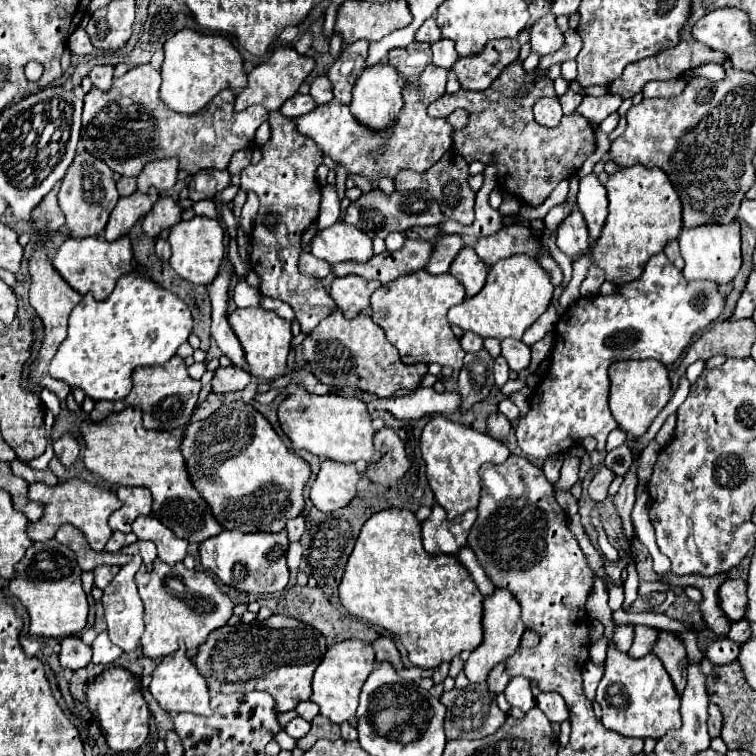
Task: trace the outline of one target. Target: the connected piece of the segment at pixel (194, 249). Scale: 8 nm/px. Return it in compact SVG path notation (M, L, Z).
M193 217L189 221L179 221L169 235L169 243L171 243L171 267L177 271L177 275L181 275L183 279L195 283L195 285L209 285L215 275L219 273L221 261L225 257L225 231L221 227L221 223L217 219L209 219L209 217Z

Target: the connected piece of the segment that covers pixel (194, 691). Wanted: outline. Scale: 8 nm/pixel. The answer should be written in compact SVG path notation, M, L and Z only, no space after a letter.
M179 649L167 657L163 657L163 661L157 665L157 669L153 671L153 681L149 685L151 695L159 701L161 709L165 709L171 715L189 711L195 715L211 715L211 707L209 707L209 689L207 683L203 679L203 675L197 671L195 663L185 655L185 649Z

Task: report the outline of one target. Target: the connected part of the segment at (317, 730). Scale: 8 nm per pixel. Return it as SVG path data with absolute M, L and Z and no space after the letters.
M317 715L313 719L313 723L311 723L311 731L303 739L297 741L297 747L307 751L317 739L331 739L331 741L335 741L339 737L341 737L339 735L339 725L327 721L327 717L323 717L323 715Z

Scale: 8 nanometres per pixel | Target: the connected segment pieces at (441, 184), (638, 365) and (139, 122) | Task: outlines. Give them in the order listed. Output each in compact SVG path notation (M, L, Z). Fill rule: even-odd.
M445 153L431 169L425 173L415 173L415 171L401 171L395 179L397 191L411 191L411 189L427 189L439 203L447 219L455 219L463 225L471 225L475 215L473 215L473 205L475 205L475 191L469 187L469 165L459 157L457 153Z
M655 359L615 361L609 369L609 377L611 377L609 407L619 429L627 431L633 437L643 435L671 397L671 379L667 367Z
M139 65L129 69L123 77L113 79L109 91L91 89L85 95L83 107L83 129L81 139L87 153L99 157L107 167L125 177L135 177L143 165L149 161L177 157L181 169L187 173L197 173L201 169L227 169L235 151L255 145L257 127L267 121L269 113L261 107L247 107L237 113L233 109L235 93L231 89L221 91L201 113L181 115L171 113L159 97L161 73L151 65ZM201 129L213 129L215 139L209 143L199 143L197 135Z

